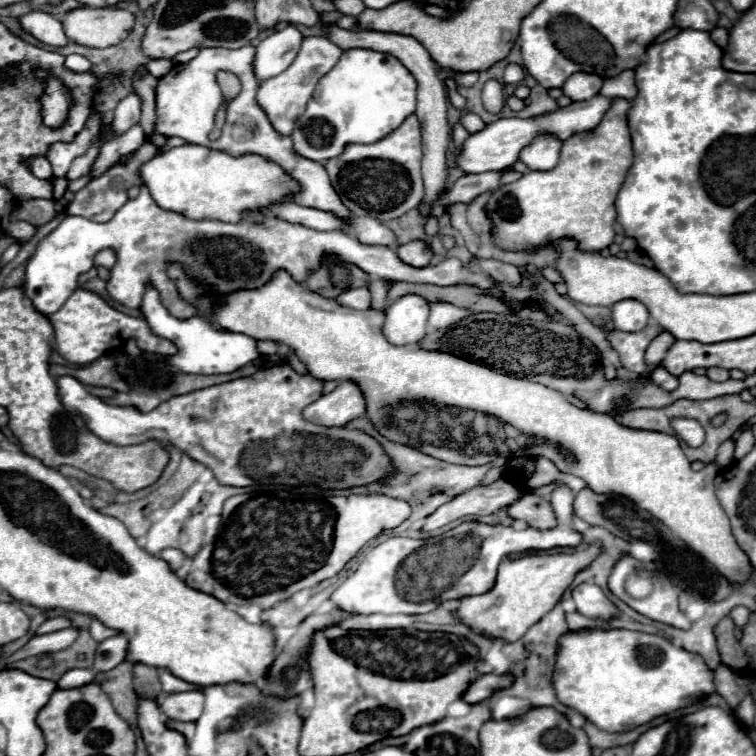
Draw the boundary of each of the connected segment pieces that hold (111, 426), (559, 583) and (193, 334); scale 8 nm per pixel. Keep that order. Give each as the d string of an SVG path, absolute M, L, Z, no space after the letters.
M288 363L260 369L250 377L240 377L228 383L176 395L160 403L150 413L140 413L130 407L112 407L106 401L90 395L74 377L58 377L56 383L64 407L80 413L88 429L102 441L114 445L140 445L140 441L162 441L174 445L190 459L212 469L220 485L248 487L258 481L264 485L318 485L320 489L350 489L370 483L382 483L384 477L392 473L392 461L388 461L388 453L380 449L380 443L372 435L364 433L362 429L320 427L302 417L304 407L324 395L324 381L312 377L310 373L298 375Z
M592 545L586 551L578 551L572 555L556 553L556 555L524 555L520 559L504 559L498 567L494 587L482 595L462 597L458 601L454 615L464 625L468 625L470 631L476 635L514 643L560 601L562 593L570 587L574 575L580 569L588 567L598 553L600 547Z
M152 287L146 289L140 311L146 315L144 319L146 319L146 323L154 335L164 337L164 339L172 339L172 343L176 345L178 351L174 355L168 355L168 365L174 365L182 373L196 373L196 375L231 373L238 367L252 363L261 357L258 349L256 349L256 339L252 339L248 335L228 333L228 331L216 329L216 327L208 325L208 321L204 321L204 317L190 317L186 321L172 317L164 309L164 305L160 303L158 291Z

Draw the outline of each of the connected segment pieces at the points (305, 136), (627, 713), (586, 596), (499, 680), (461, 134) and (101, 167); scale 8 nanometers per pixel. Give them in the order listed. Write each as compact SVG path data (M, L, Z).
M348 49L340 61L318 81L312 99L292 131L294 151L306 159L324 163L338 157L350 143L374 143L404 123L416 111L418 83L390 53L372 49Z
M588 629L588 631L568 631L560 635L552 685L562 705L576 709L598 729L610 733L634 729L660 715L684 707L686 699L714 693L712 671L704 665L700 655L674 647L664 637L640 631L628 631L628 629Z
M584 583L572 589L572 601L576 603L576 609L586 617L602 617L610 619L618 615L618 609L608 601L608 597L602 593L598 585Z
M494 673L480 675L462 693L462 701L466 701L466 703L480 703L480 701L488 699L496 689L510 687L510 683L512 683L512 677L508 677L508 675L494 675Z
M458 123L454 129L452 129L452 141L454 141L454 145L456 145L456 149L458 149L458 153L460 153L460 149L462 149L462 145L464 145L464 141L470 137L470 133Z
M134 125L130 127L124 135L120 137L112 137L110 141L106 141L102 147L100 147L100 153L98 157L94 159L88 175L92 179L96 177L102 177L114 163L118 163L122 157L134 153L140 149L140 145L144 143L144 131L140 129L140 125Z

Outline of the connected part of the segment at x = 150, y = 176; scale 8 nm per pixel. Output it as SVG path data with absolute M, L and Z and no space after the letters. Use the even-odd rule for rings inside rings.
M192 143L174 147L162 155L158 153L144 163L142 181L162 209L172 209L192 219L216 221L240 221L246 211L264 211L264 205L272 205L272 201L290 201L288 193L296 189L296 181L280 165L272 165L264 157L252 153L232 157L230 153Z

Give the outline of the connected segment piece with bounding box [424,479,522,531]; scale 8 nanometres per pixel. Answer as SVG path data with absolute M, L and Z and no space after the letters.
M498 479L492 485L486 487L474 487L458 497L454 497L452 501L444 503L442 507L438 507L424 525L424 531L434 531L440 529L456 519L462 519L466 515L492 515L508 505L512 505L514 501L518 501L522 497L520 487L516 487L514 483L506 481L506 479Z

